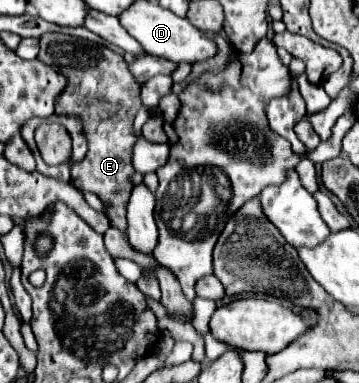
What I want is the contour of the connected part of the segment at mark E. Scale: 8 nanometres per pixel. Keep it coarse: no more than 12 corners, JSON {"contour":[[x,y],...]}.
{"contour":[[56,32],[38,60],[68,76],[56,112],[92,142],[72,184],[124,232],[140,84],[122,54]]}

